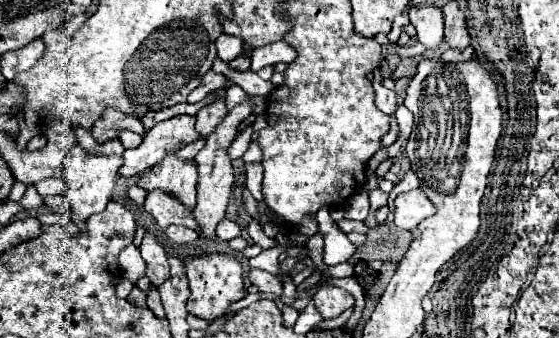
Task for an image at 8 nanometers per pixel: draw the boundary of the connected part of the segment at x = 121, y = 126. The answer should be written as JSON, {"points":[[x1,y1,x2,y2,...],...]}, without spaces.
{"points":[[106,109,96,121,94,121,94,127,92,127,92,137,98,141,98,143,106,143,106,141,112,141,112,139,120,139,120,131,134,131,138,135,146,135,146,129,144,125,140,123,138,117,130,117,130,115,124,115,122,111,118,109]]}

